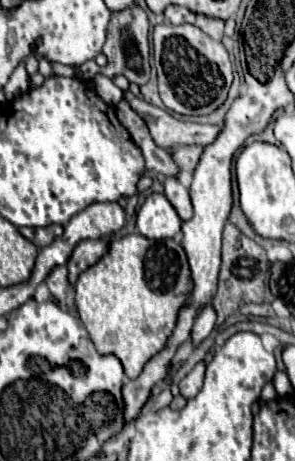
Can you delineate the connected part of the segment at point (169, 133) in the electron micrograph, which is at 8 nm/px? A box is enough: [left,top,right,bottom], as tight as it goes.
[124,90,220,150]

